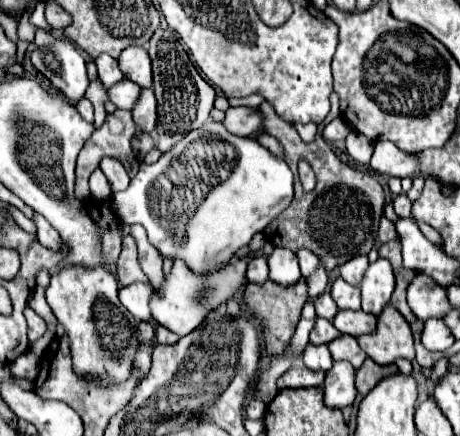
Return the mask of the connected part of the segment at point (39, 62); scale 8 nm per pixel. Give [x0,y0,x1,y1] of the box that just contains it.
[29,38,89,102]

